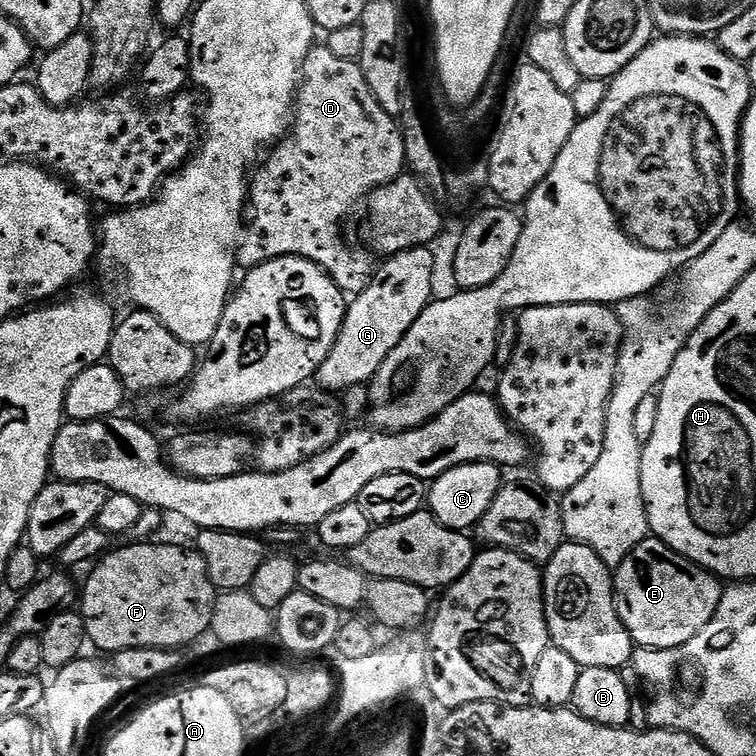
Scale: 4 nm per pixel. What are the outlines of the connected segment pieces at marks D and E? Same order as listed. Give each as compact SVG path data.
M314 46L309 50L296 90L294 127L268 157L263 157L264 168L257 167L250 176L250 219L234 253L241 269L262 266L262 262L283 256L301 256L320 267L349 297L370 286L374 263L362 249L351 248L344 241L340 227L360 199L361 203L375 188L397 180L405 171L404 133L387 111L391 112L374 98L370 86L366 86L357 61L338 58L327 46Z
M649 538L632 549L625 560L620 562L620 567L615 569L614 591L620 621L632 635L633 645L640 647L641 644L644 650L671 652L683 649L703 630L706 622L714 618L724 588L721 581L705 568L700 568L682 554L670 550L670 546L666 546L662 541Z

